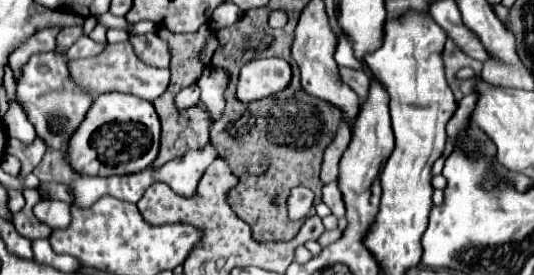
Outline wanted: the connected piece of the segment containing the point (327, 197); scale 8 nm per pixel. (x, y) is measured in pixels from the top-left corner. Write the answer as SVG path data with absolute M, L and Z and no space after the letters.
M332 181L330 185L324 185L322 189L322 201L330 207L332 215L336 215L338 219L344 217L344 201L342 201L342 195L340 195L340 189L336 185L336 181Z

